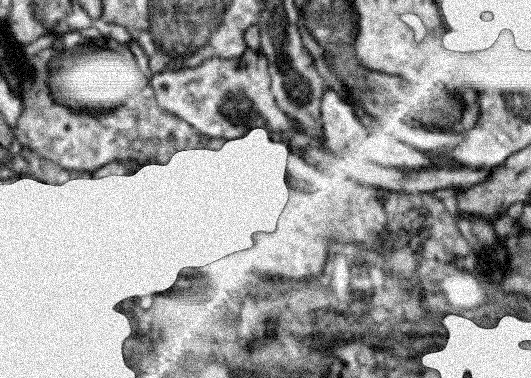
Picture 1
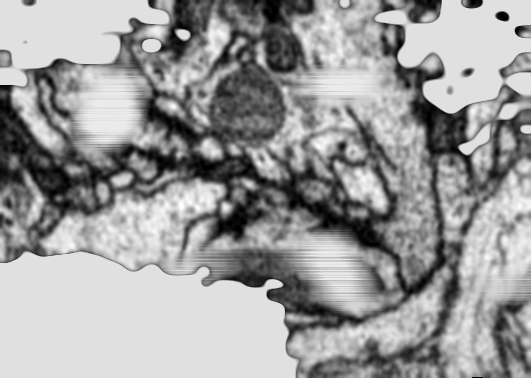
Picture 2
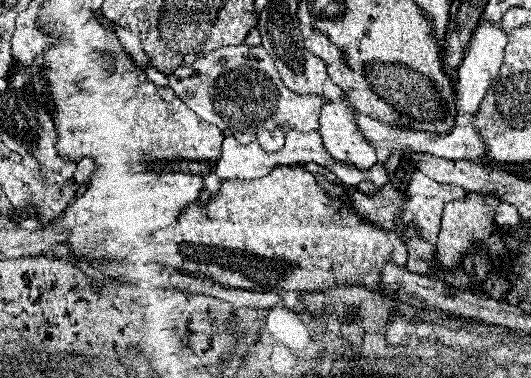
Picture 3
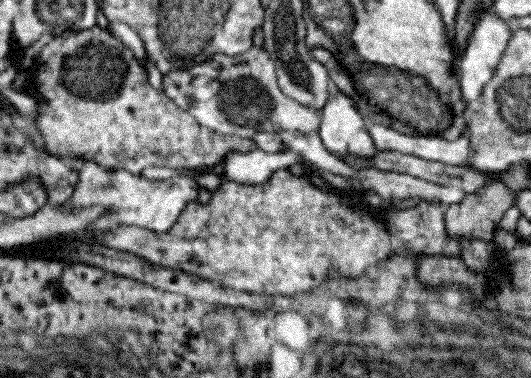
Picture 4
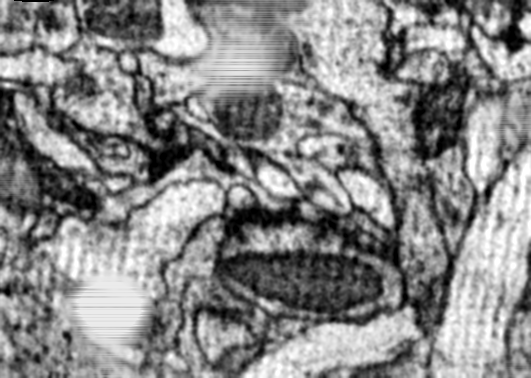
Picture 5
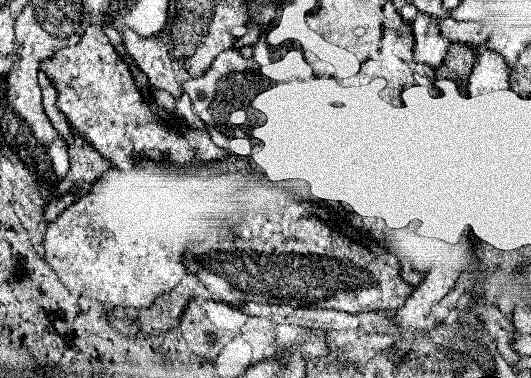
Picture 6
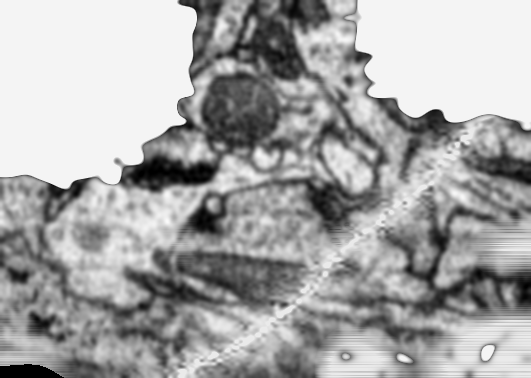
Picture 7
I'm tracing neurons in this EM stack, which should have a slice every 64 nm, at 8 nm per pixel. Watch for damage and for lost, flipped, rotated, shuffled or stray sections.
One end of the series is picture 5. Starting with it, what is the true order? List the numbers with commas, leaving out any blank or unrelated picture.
5, 2, 6, 7, 3, 4, 1

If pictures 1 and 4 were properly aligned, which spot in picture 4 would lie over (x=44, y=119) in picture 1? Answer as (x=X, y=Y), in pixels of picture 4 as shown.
(x=50, y=112)

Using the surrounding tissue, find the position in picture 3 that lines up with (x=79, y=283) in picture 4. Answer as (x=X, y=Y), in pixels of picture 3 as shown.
(x=81, y=290)

